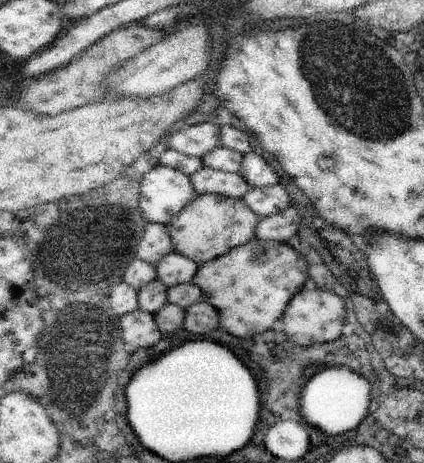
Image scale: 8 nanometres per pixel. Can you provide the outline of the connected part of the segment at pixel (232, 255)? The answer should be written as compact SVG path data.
M253 239L244 245L232 248L228 254L220 258L200 265L191 282L202 290L203 300L218 310L219 327L222 330L232 332L236 338L250 340L272 329L274 322L282 319L290 298L294 298L294 294L304 289L308 277L308 262L303 257L303 251L295 250L286 242Z

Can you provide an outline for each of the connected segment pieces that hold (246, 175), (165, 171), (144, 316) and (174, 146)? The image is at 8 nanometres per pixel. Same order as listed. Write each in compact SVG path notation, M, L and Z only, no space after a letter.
M251 151L244 154L239 174L250 184L251 188L281 183L278 172L258 152Z
M154 163L152 170L137 177L140 180L138 209L147 223L170 224L196 198L190 178L170 166Z
M137 309L119 318L122 338L131 346L150 348L160 342L163 335L156 327L155 316Z
M197 123L178 130L168 138L168 150L174 150L184 156L202 159L214 148L220 147L220 128L218 123Z

